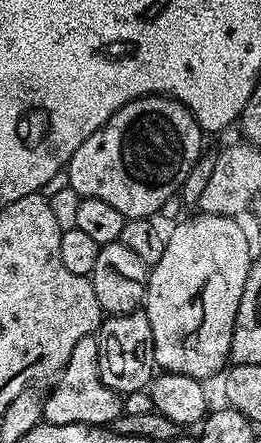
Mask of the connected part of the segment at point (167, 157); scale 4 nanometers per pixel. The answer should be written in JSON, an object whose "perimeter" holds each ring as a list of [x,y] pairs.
{"perimeter":[[[143,95],[118,109],[105,127],[98,128],[78,145],[66,168],[68,183],[77,191],[77,196],[106,201],[106,205],[118,209],[125,219],[152,219],[155,211],[162,210],[171,201],[172,195],[174,199],[190,169],[194,169],[200,159],[200,138],[202,132],[196,119],[178,100],[169,99],[167,95]]]}

